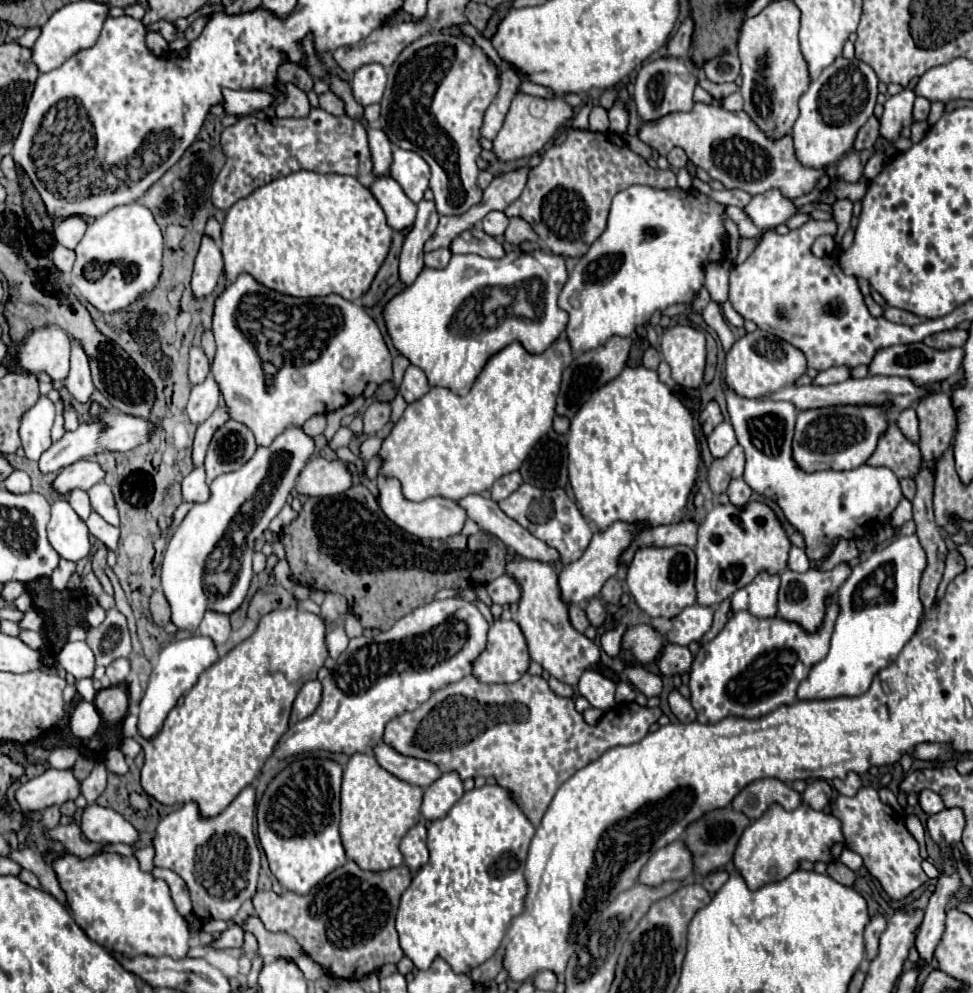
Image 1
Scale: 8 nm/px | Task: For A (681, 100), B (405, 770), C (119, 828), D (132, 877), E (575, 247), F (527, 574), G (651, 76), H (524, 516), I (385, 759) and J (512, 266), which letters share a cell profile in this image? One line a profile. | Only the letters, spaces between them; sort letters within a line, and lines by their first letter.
A G
B I
C
D
E
F
H
J

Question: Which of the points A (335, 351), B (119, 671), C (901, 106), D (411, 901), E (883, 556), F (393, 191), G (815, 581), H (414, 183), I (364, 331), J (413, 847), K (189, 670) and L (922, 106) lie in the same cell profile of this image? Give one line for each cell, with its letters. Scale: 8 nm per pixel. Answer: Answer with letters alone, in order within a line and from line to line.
A I
B
C
D
E
F
G
H
J
K
L

